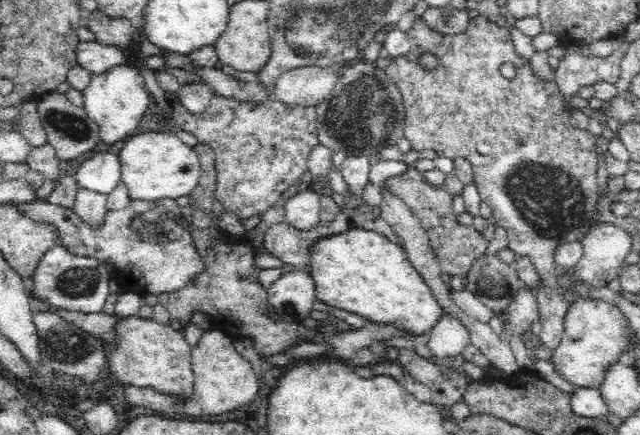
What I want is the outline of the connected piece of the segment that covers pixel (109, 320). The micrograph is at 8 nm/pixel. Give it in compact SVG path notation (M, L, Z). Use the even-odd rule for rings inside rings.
M30 289L27 291L30 301L35 308L54 313L63 320L81 328L83 331L98 337L106 343L113 341L113 327L115 327L115 314L107 314L103 311L94 314L81 312L68 312L66 309L50 305L46 299L36 299Z

